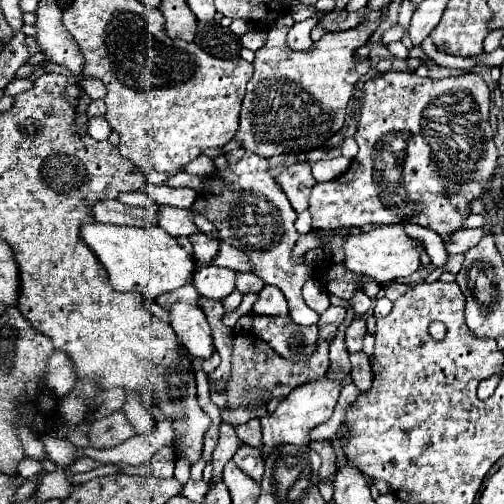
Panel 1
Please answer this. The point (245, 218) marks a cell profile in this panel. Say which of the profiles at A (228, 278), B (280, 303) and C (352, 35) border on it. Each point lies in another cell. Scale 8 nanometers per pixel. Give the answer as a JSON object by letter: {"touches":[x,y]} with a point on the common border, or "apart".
{"A":"apart","B":{"touches":[283,295]},"C":{"touches":[253,153]}}

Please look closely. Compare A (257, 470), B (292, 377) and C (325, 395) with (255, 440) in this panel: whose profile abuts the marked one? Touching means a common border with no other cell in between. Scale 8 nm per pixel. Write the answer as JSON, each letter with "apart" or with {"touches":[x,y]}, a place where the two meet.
{"A":{"touches":[253,448]},"B":{"touches":[247,421]},"C":{"touches":[261,435]}}

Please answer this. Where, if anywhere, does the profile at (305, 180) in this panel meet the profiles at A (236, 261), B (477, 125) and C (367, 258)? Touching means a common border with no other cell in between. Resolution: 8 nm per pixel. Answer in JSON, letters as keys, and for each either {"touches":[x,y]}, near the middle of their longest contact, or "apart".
{"A":"apart","B":{"touches":[308,195]},"C":"apart"}

